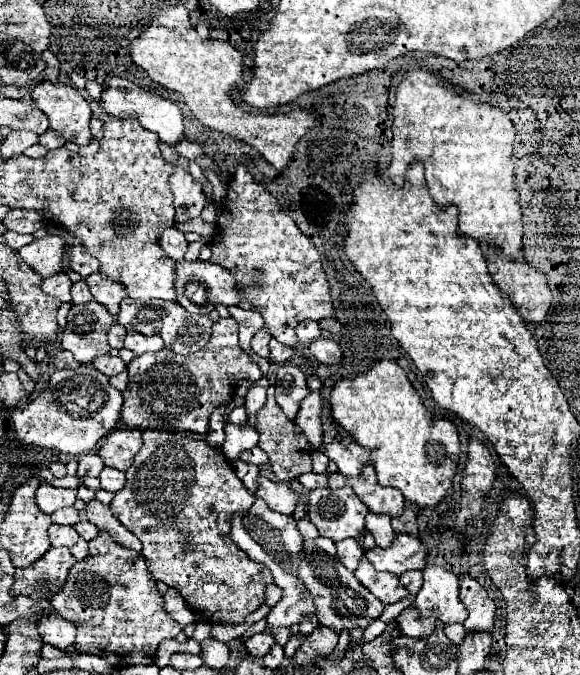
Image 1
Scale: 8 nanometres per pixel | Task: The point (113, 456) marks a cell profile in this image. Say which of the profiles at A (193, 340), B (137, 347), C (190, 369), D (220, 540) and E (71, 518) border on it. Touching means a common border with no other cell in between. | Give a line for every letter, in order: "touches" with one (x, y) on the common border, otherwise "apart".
A: apart
B: apart
C: touches (134, 427)
D: touches (137, 452)
E: apart

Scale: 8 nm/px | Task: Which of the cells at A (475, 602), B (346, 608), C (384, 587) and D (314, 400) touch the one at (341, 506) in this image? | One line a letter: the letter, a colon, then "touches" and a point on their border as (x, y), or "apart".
A: apart
B: touches (327, 538)
C: apart
D: apart

